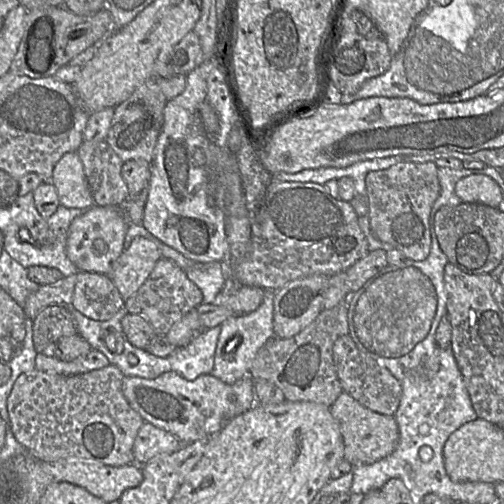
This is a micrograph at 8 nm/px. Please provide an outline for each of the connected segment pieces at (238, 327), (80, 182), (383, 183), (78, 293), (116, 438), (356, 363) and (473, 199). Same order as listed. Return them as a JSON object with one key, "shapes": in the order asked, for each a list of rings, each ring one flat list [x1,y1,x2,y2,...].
{"shapes":[[[266,290,259,307,245,315,228,318,220,325,214,366,211,375,226,384,234,384,249,373,249,367,260,348,275,336,273,327,274,291]],[[77,151,66,153,60,158,50,182,57,190,60,205,83,210,95,205]],[[434,161,401,162,387,169,368,173,365,178,365,195,369,204,367,216,372,233,380,241,388,243,402,252,406,259,415,261,426,259,431,248,431,211,439,193,438,166]],[[80,270,77,273,71,307,84,316,107,321,124,306,124,302,107,275]],[[111,364,73,376,50,374,37,369,22,373,7,398,9,432,28,454,42,461,83,460,108,466,132,464,133,444,145,421,131,408,123,394,124,377,122,371]],[[346,334,333,346,333,360,343,391,350,394,364,407,388,416,394,416,400,404,402,386,397,378,374,359,359,351,352,338]],[[473,174,457,181,456,195,464,203,498,207,503,199,500,186,489,176]]]}

